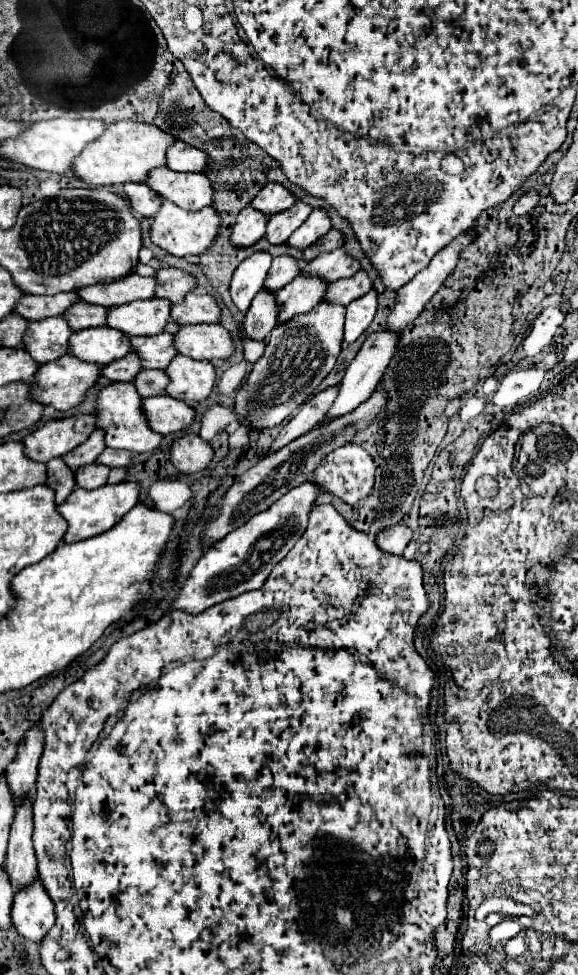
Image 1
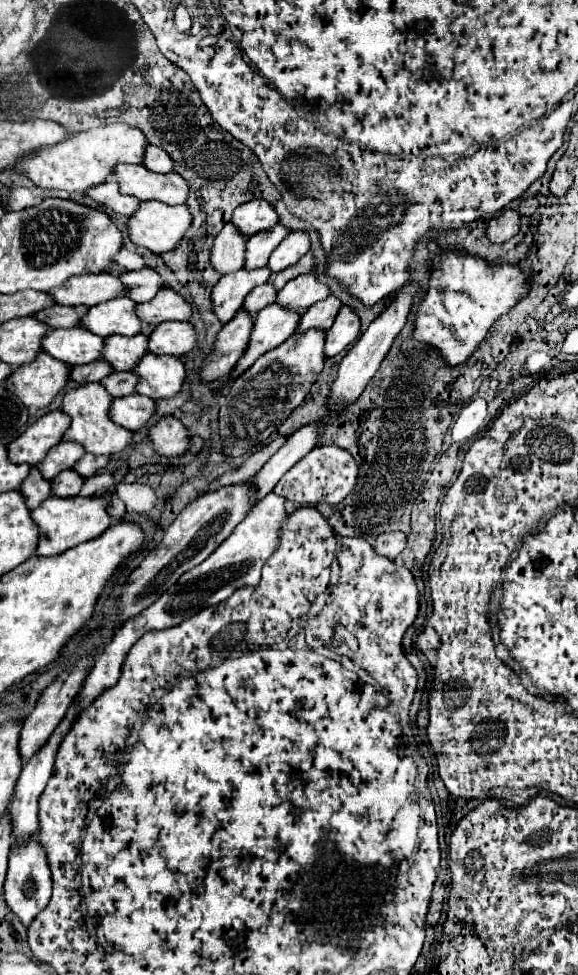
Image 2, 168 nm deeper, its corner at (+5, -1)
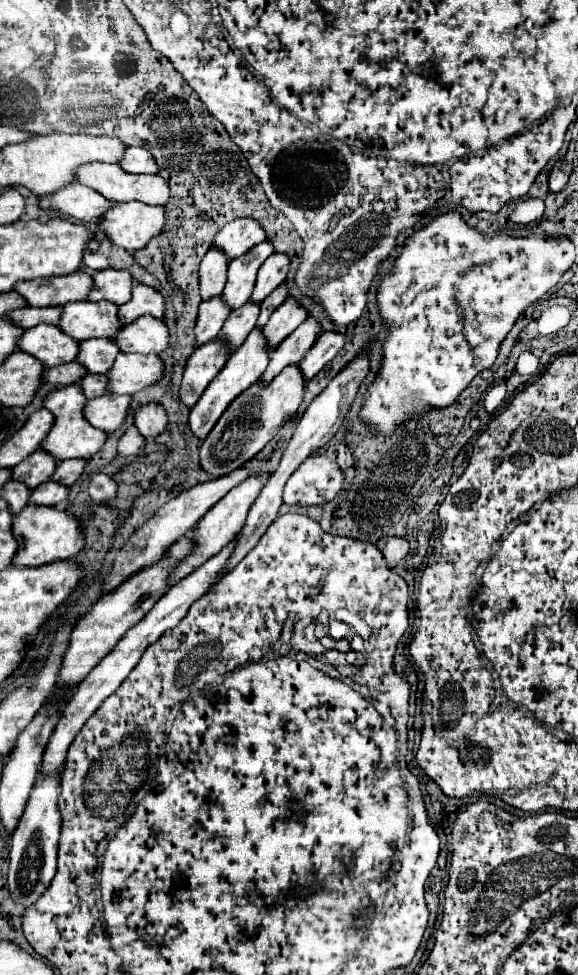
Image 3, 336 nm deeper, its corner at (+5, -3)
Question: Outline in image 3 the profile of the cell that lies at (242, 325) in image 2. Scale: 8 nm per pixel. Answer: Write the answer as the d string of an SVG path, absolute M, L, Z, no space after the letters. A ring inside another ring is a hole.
M217 341L201 345L191 353L179 389L179 399L185 407L191 409L199 401L201 393L211 383L211 379L215 379L215 375L223 369L227 359L227 347Z

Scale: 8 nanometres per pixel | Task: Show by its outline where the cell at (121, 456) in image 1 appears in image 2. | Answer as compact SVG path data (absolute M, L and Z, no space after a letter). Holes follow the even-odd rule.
M83 455L83 459L81 461L77 461L77 465L75 465L75 471L81 475L81 477L91 477L91 475L95 475L97 471L101 471L101 469L105 469L107 465L109 465L109 461L111 461L111 457L95 457L95 455Z

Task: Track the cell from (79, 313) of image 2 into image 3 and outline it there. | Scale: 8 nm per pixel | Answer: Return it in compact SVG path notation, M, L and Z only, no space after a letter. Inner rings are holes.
M21 307L19 311L11 311L9 321L15 323L21 329L35 327L35 323L49 323L55 325L59 323L61 317L61 307Z

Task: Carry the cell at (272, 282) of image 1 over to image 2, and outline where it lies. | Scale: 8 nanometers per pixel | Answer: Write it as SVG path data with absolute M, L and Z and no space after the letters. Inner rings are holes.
M267 281L259 287L255 287L247 297L245 297L245 303L243 303L243 309L249 311L251 315L257 315L265 305L273 303L277 297L277 289Z

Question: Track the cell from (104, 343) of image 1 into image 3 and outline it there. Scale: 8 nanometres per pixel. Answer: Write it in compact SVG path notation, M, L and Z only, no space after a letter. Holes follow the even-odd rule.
M35 325L19 337L17 349L33 355L45 367L55 367L59 363L71 363L77 359L79 343L65 335L57 325Z

